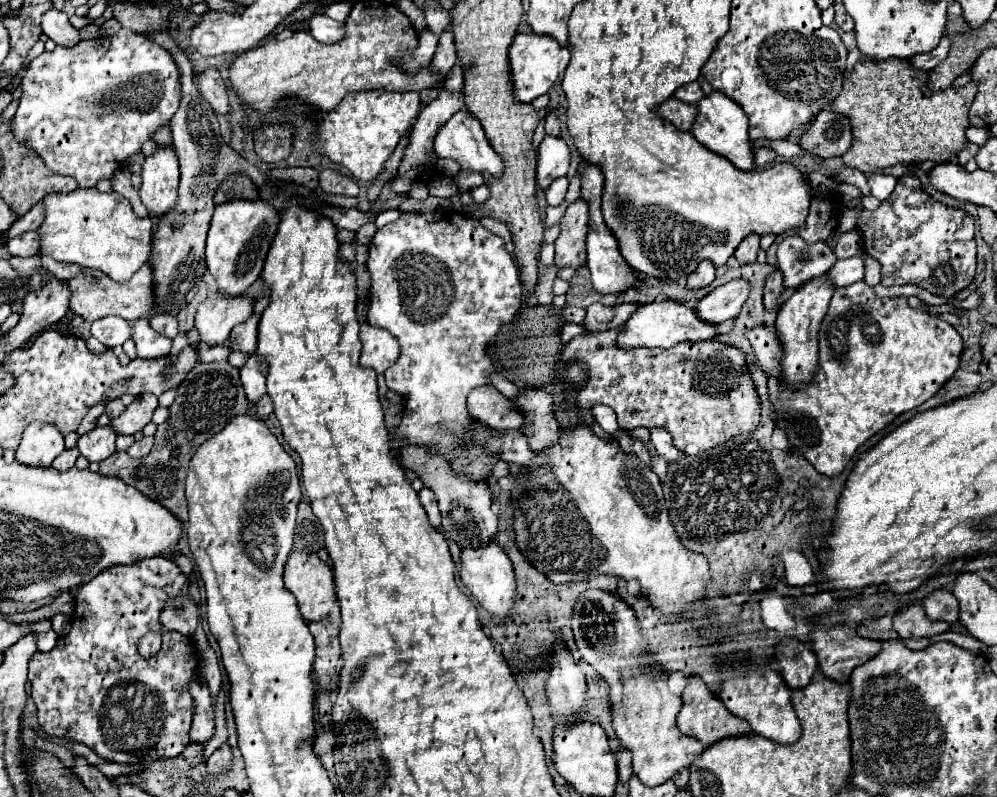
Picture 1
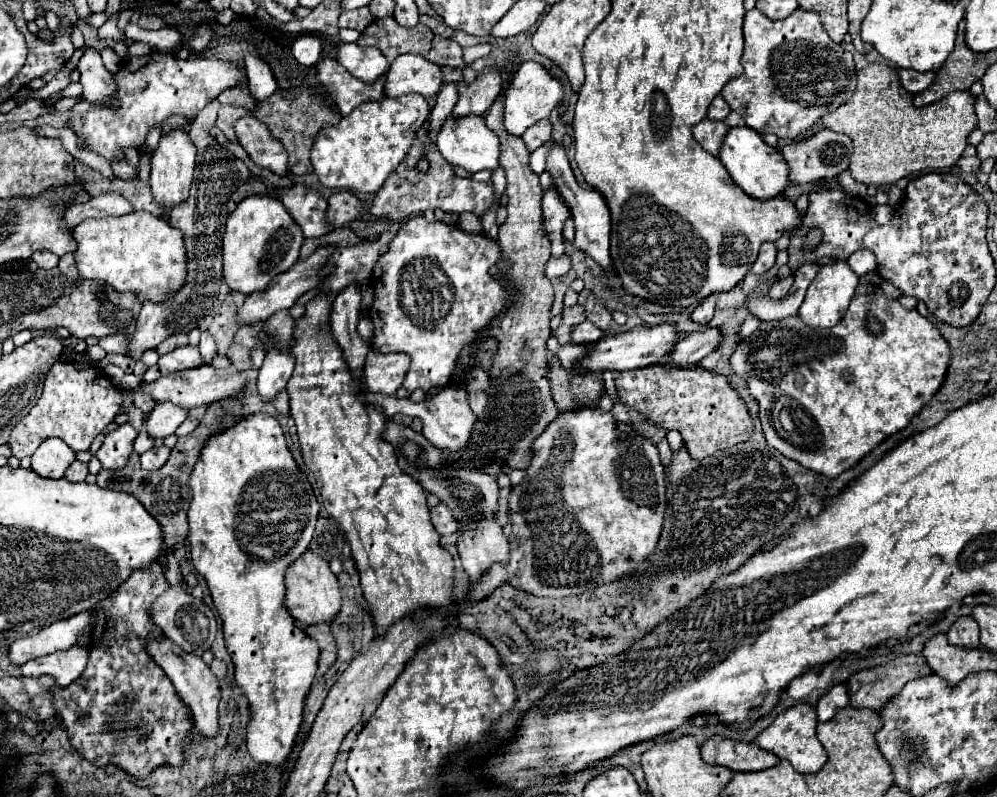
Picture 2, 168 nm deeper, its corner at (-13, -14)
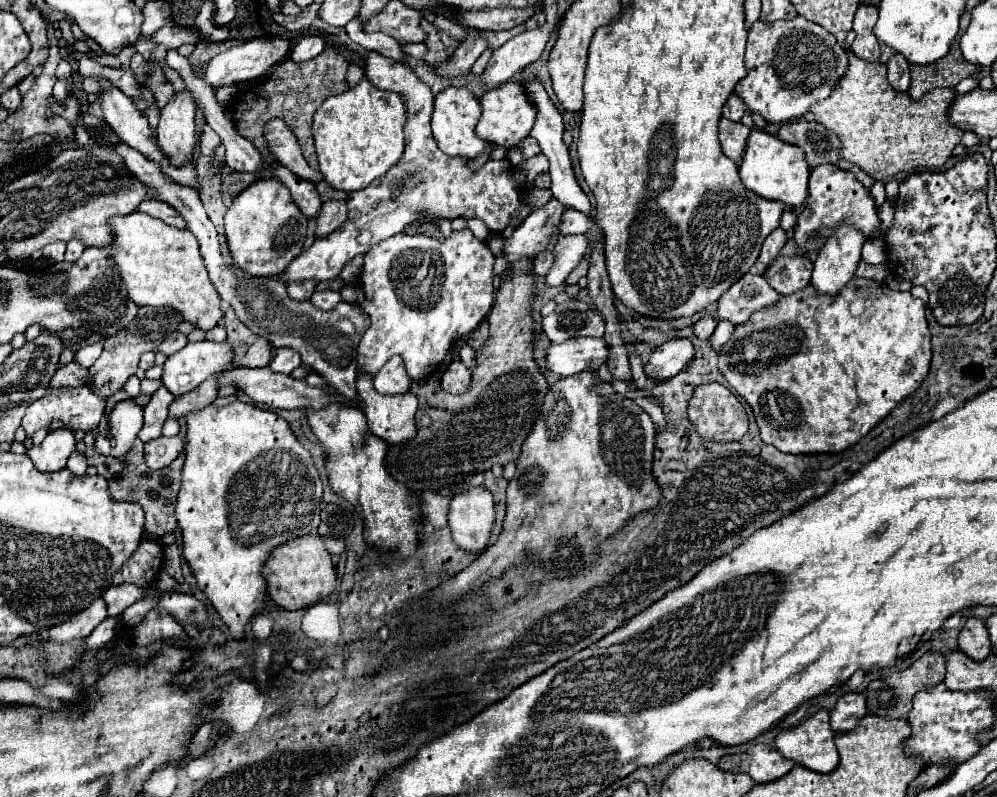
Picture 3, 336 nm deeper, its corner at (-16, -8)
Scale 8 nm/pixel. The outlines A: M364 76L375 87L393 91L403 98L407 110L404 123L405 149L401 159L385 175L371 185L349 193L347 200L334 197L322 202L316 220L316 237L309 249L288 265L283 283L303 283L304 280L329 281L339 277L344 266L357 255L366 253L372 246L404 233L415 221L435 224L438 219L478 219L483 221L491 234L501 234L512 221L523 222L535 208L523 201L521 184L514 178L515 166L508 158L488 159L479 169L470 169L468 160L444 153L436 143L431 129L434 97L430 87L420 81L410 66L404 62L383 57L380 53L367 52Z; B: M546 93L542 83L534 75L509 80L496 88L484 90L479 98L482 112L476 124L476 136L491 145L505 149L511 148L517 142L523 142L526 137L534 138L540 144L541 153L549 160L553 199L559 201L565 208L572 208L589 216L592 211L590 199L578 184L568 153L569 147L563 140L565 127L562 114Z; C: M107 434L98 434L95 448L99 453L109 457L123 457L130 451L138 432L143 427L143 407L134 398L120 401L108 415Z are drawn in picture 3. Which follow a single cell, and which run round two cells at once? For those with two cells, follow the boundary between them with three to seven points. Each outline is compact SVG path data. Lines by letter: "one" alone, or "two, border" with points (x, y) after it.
A: two, border (346, 200), (347, 216), (343, 222), (328, 234), (317, 238)
B: two, border (519, 79), (523, 86), (523, 91), (535, 109), (535, 118), (528, 133), (529, 135)
C: one

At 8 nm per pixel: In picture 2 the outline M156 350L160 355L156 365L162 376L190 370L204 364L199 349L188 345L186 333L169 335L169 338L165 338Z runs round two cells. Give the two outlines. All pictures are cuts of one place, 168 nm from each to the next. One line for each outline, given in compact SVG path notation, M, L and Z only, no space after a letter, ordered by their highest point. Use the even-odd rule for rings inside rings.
M181 333L176 335L169 335L169 338L165 338L164 341L157 346L158 355L165 355L166 353L172 352L179 347L184 347L188 344L188 334Z
M188 344L159 356L158 363L156 363L162 376L177 371L190 370L194 367L200 367L203 364L204 361L199 353L199 349Z

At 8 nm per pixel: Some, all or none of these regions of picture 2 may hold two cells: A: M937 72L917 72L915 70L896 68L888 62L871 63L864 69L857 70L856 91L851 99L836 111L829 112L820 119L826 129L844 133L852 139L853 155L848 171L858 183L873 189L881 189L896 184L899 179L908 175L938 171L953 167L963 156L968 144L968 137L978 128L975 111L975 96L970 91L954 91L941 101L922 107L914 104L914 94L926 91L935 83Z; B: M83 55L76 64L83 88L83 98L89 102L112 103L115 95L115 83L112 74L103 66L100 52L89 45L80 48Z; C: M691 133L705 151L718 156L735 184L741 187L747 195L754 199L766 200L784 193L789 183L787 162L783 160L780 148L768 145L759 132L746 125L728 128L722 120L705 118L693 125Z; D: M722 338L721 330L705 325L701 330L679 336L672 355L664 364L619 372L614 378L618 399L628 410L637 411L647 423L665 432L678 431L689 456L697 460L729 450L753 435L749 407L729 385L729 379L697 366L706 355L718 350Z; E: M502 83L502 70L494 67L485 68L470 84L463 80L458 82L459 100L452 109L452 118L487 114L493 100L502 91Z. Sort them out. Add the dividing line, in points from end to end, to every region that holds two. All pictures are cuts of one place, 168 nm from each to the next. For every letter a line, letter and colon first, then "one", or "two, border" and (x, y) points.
A: two, border (898, 70), (900, 83), (913, 94)
B: one
C: two, border (728, 128), (720, 143), (718, 155)
D: two, border (665, 363), (678, 366), (696, 366)
E: one

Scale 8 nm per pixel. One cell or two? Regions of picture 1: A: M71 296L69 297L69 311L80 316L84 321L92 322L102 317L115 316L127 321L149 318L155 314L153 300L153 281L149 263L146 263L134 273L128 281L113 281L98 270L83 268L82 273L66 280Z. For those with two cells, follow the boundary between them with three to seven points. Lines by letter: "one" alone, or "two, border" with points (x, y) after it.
A: one

